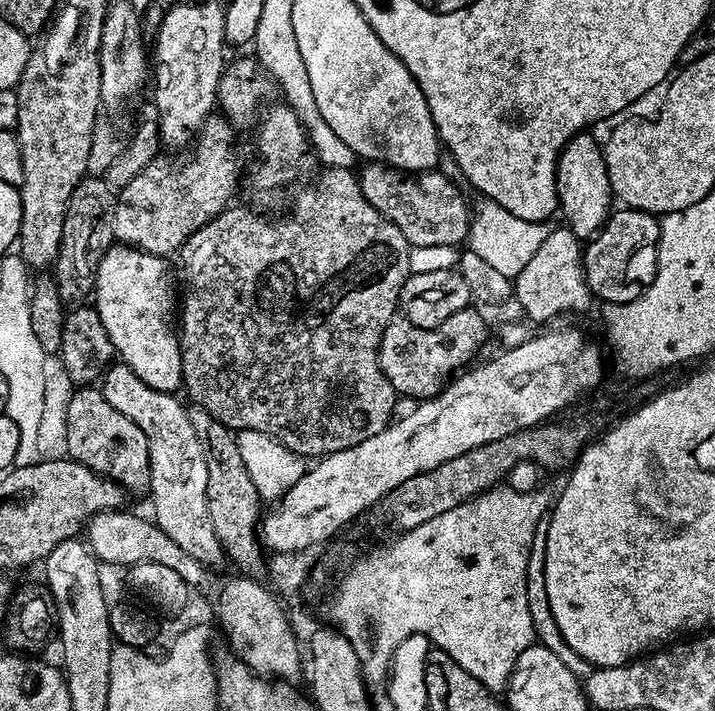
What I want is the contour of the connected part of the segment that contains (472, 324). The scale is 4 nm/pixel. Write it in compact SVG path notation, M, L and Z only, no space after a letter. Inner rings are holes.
M469 306L458 310L458 314L450 314L450 318L436 328L419 328L403 318L389 322L382 334L378 355L382 374L386 374L397 394L413 396L416 402L431 400L461 369L477 359L475 356L488 336L488 328L474 309Z

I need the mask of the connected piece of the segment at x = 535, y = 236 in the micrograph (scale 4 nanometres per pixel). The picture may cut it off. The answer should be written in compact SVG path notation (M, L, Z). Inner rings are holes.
M484 200L480 204L477 210L475 207L469 223L468 248L503 276L515 279L550 235L553 223L548 220L536 223L517 218L505 207L498 206L492 201Z

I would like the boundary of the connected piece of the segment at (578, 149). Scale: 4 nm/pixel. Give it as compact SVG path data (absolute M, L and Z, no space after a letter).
M592 134L572 136L568 145L560 151L556 163L556 199L563 223L582 242L587 242L604 227L614 208L610 178L604 161L601 141Z

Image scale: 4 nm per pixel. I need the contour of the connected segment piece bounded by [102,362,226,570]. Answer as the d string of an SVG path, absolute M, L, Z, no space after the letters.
M122 362L113 363L103 373L102 391L106 402L110 402L118 414L126 414L126 418L130 418L130 422L137 424L142 434L146 434L156 525L164 531L166 538L176 542L205 569L212 570L225 563L224 547L218 542L218 534L214 534L210 510L206 510L206 458L202 458L198 434L194 434L194 426L190 426L188 408L180 405L173 393L159 392L146 386L146 382L142 382L142 378L138 378L138 374Z

